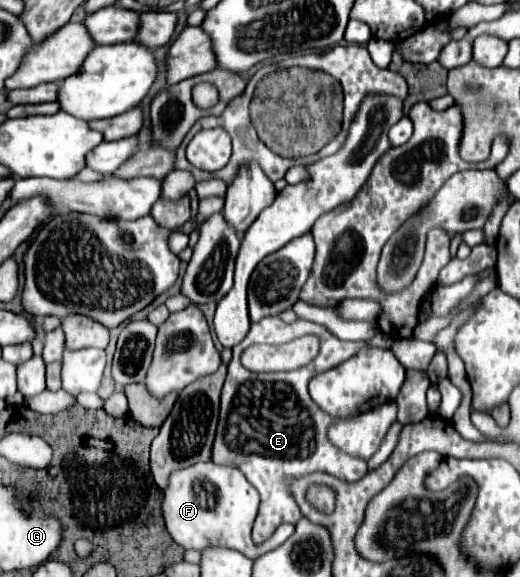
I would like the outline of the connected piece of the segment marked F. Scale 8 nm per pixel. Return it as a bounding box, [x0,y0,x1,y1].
[162,462,294,560]

